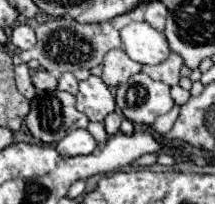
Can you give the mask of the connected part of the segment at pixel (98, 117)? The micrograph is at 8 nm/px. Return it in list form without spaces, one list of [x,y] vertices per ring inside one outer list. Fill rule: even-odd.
[[[89,77],[79,83],[77,109],[89,117],[89,121],[105,121],[115,109],[115,97],[109,87],[99,77]]]

